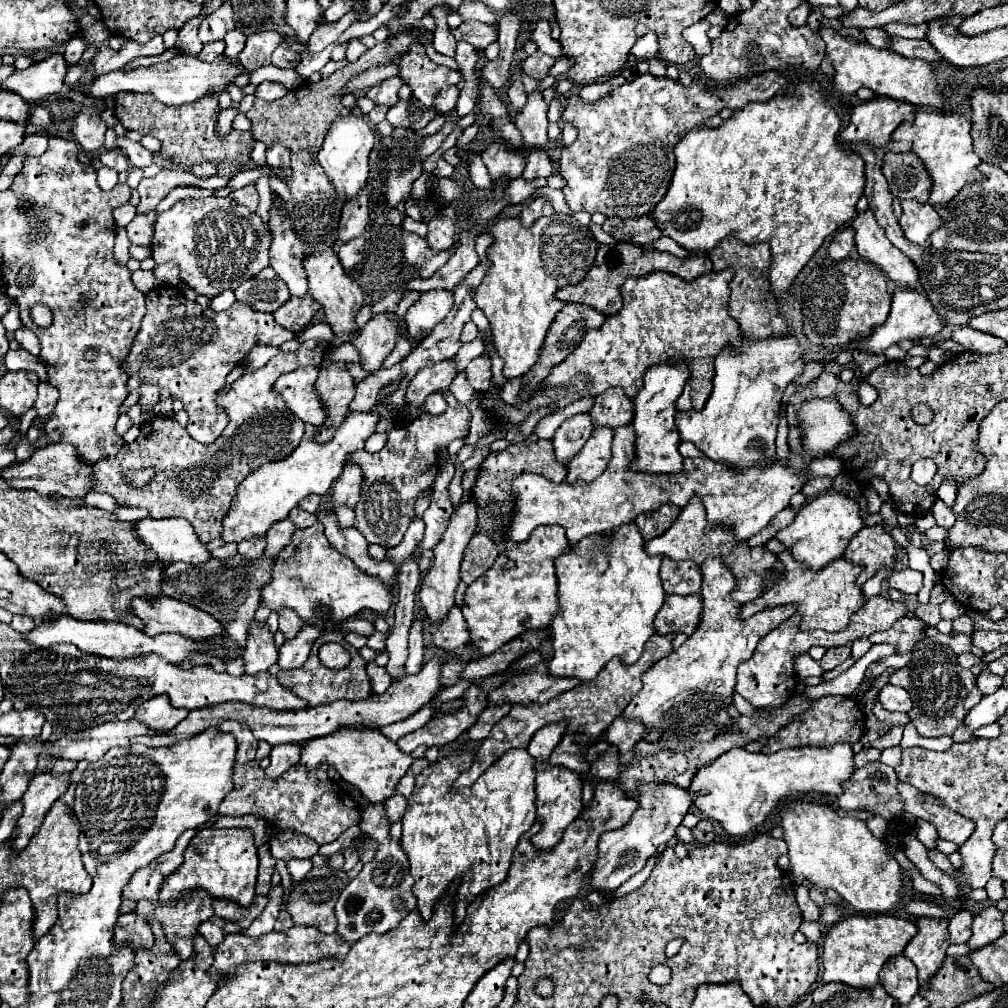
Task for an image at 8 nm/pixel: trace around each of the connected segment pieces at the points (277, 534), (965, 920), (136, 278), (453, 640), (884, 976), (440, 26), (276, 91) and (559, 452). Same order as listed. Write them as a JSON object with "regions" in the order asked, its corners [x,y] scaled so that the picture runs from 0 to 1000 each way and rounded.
{"regions":[[[[279,515],[277,519],[273,519],[273,523],[269,523],[269,527],[265,527],[265,545],[263,551],[265,553],[273,553],[289,535],[289,531],[295,527],[295,523],[289,519],[289,515]]],[[[949,904],[943,914],[941,914],[941,936],[959,936],[959,932],[963,930],[963,914],[965,908],[961,904]]],[[[142,267],[132,269],[132,281],[140,291],[148,291],[156,285],[156,277],[154,277],[152,269],[142,269]]],[[[453,600],[447,602],[447,606],[443,608],[443,614],[439,614],[439,618],[434,618],[428,622],[428,632],[430,632],[430,640],[443,648],[449,648],[451,644],[463,640],[465,626],[463,626],[461,614],[457,610],[457,604]]],[[[898,947],[884,951],[884,955],[878,955],[874,963],[874,975],[892,995],[902,995],[904,989],[912,983],[910,959]]],[[[428,7],[426,9],[426,15],[432,17],[434,21],[434,29],[430,33],[430,47],[434,53],[438,55],[443,55],[443,57],[449,57],[451,55],[451,37],[447,35],[447,29],[443,25],[443,15],[445,11],[436,11],[436,7]]],[[[263,80],[263,82],[259,82],[259,84],[255,86],[253,96],[259,96],[259,98],[263,98],[263,100],[273,100],[273,98],[279,98],[281,94],[285,94],[285,90],[287,90],[287,88],[285,88],[283,84]]],[[[574,410],[564,414],[563,418],[557,420],[557,424],[549,432],[549,441],[551,441],[551,451],[557,459],[564,459],[564,455],[574,449],[574,445],[580,441],[588,428],[586,412],[584,410]]]]}

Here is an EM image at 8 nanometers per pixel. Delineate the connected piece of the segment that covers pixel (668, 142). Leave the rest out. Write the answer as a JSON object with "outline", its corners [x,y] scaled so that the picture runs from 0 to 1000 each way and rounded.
{"outline":[[[761,70],[757,74],[747,74],[747,78],[737,78],[737,82],[725,82],[725,86],[701,86],[695,74],[688,76],[684,86],[674,80],[666,80],[664,76],[650,76],[646,72],[632,74],[626,82],[612,86],[602,94],[602,98],[594,98],[590,102],[580,102],[572,92],[564,96],[564,102],[559,110],[559,120],[570,124],[574,128],[572,138],[559,146],[557,150],[557,168],[555,172],[563,178],[559,186],[561,197],[568,209],[596,209],[602,215],[634,215],[642,213],[654,197],[662,191],[666,182],[666,174],[670,170],[670,144],[678,134],[693,124],[705,114],[711,114],[715,108],[733,108],[745,100],[761,100],[765,98],[773,86],[779,86],[779,76],[771,70]]]}

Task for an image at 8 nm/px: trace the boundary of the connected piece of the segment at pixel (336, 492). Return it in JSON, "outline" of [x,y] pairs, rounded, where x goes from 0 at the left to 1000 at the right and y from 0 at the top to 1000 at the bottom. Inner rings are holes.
{"outline":[[[344,459],[340,471],[336,471],[336,475],[330,479],[330,499],[352,503],[352,499],[356,497],[358,479],[360,479],[360,469],[356,467],[356,461]]]}

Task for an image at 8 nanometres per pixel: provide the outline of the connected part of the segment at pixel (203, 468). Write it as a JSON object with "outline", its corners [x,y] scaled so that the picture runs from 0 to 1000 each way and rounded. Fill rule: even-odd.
{"outline":[[[303,338],[293,350],[277,350],[263,364],[243,368],[233,382],[217,388],[215,400],[227,410],[227,422],[209,441],[189,436],[184,424],[174,416],[154,414],[150,418],[152,430],[146,436],[140,434],[134,439],[124,441],[116,451],[94,459],[92,485],[112,491],[122,501],[142,503],[154,515],[182,513],[193,523],[199,539],[217,535],[221,511],[225,511],[237,479],[255,463],[289,451],[303,430],[303,420],[285,408],[281,394],[273,388],[273,378],[299,362],[316,364],[324,346],[324,338]],[[140,463],[154,463],[156,471],[150,481],[134,485],[124,477],[122,467]]]}

